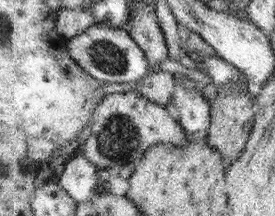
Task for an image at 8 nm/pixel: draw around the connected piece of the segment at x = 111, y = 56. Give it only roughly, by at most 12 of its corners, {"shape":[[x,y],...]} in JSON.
{"shape":[[97,24],[67,42],[88,73],[133,83],[151,73],[127,30]]}

